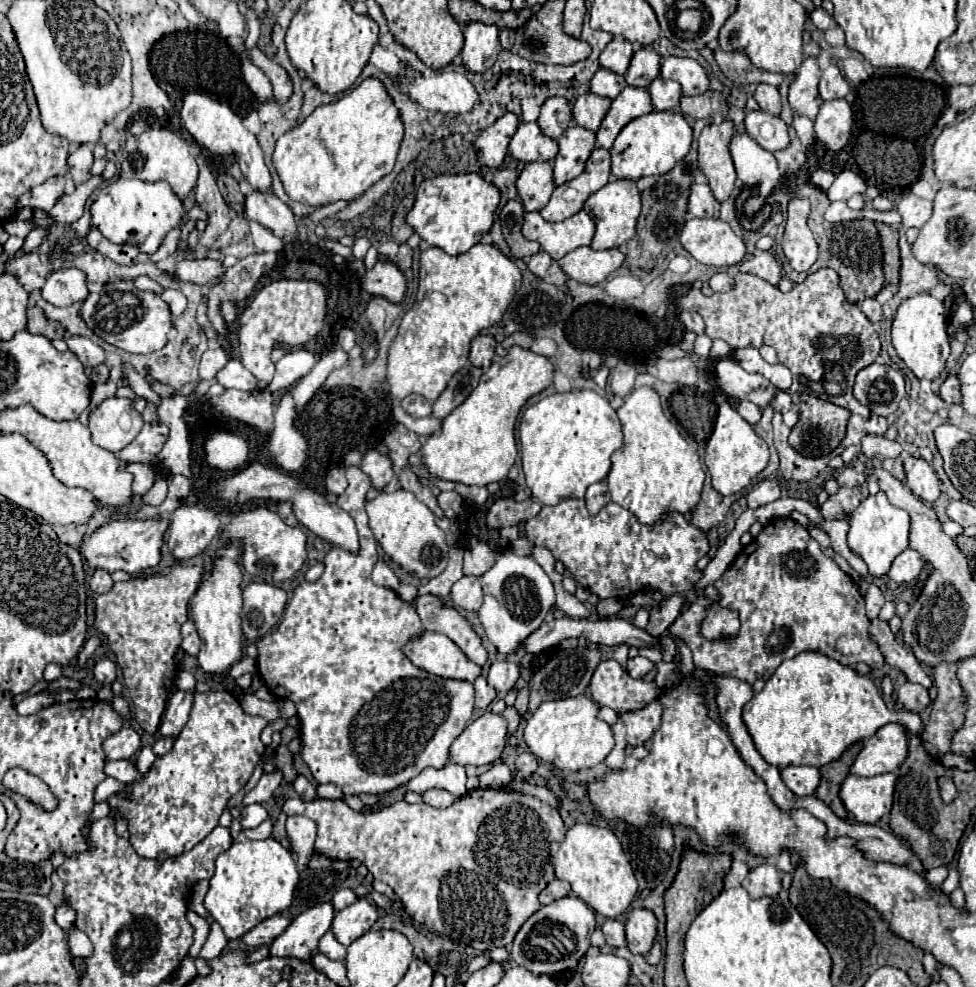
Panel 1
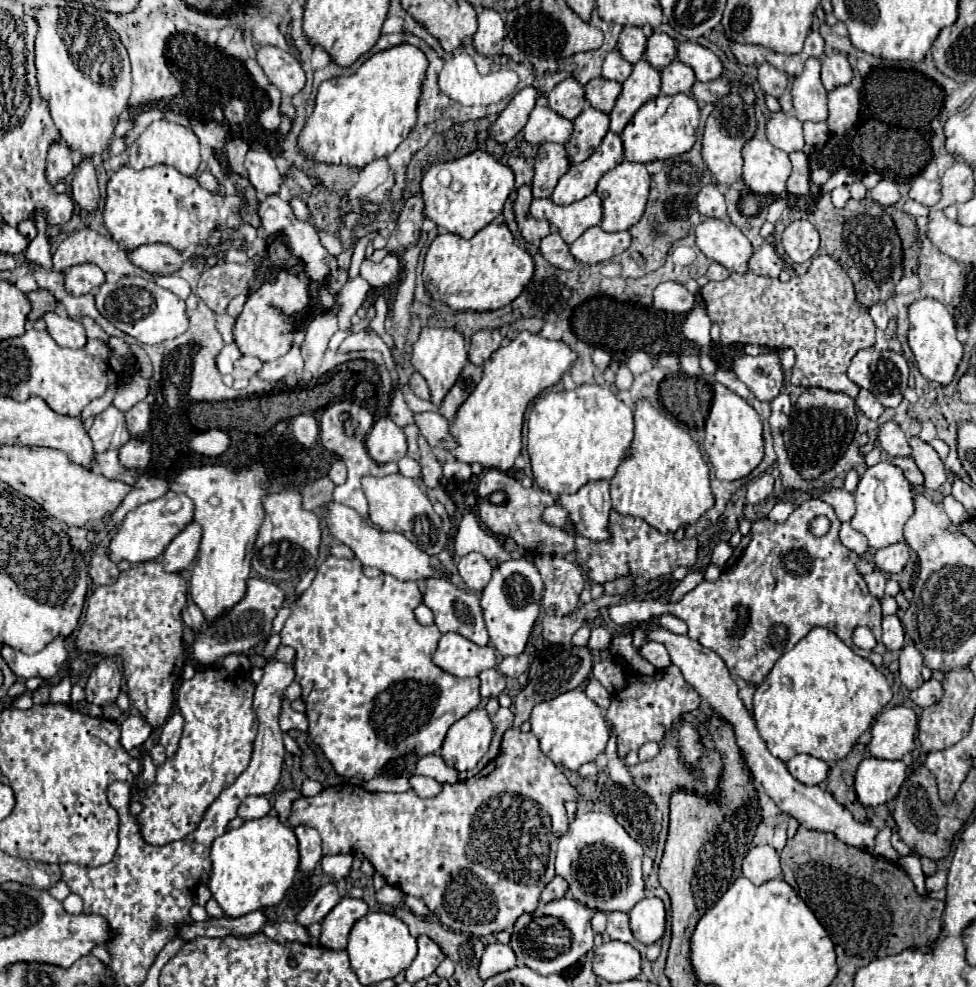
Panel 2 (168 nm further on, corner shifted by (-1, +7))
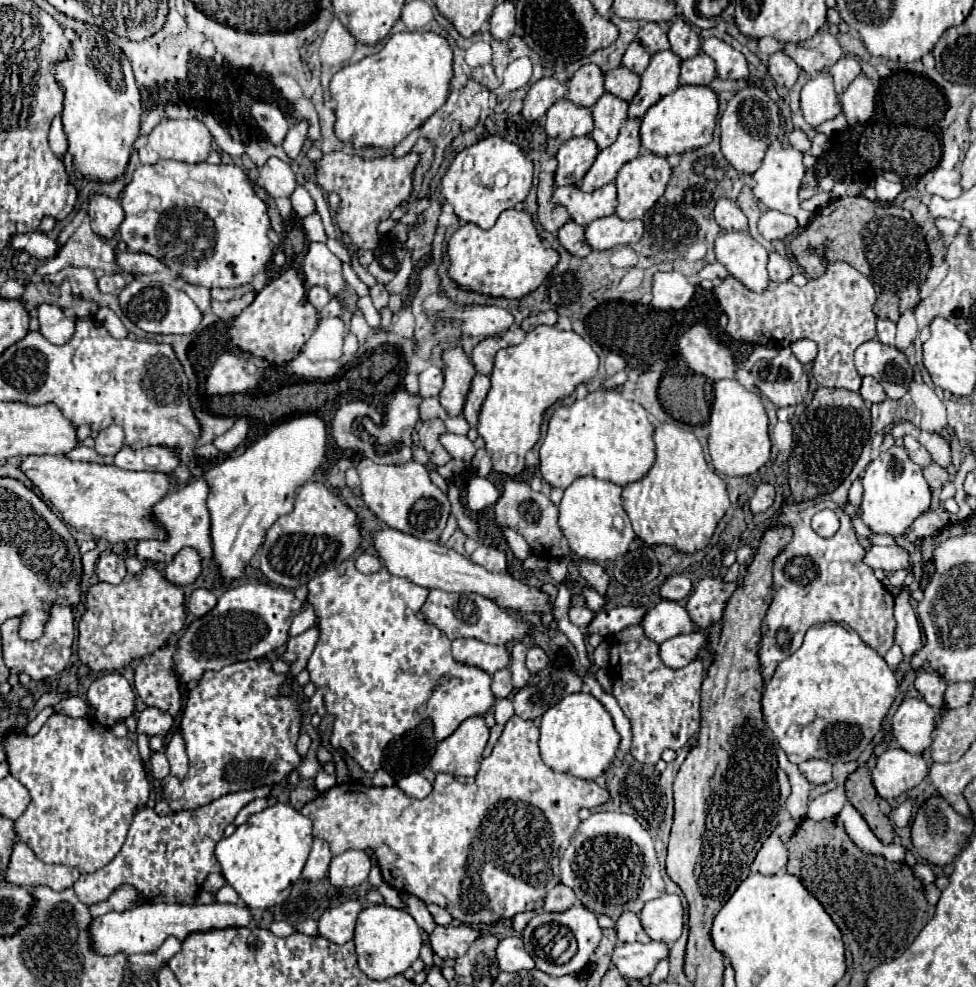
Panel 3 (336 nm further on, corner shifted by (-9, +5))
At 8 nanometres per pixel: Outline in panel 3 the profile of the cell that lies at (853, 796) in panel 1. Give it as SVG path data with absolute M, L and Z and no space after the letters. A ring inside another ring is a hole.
M888 749L878 757L872 771L872 783L882 799L896 799L916 787L928 775L928 765L920 755L900 749Z

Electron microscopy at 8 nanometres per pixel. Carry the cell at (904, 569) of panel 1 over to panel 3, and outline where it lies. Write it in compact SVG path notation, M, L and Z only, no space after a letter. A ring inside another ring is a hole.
M872 545L866 551L864 563L868 563L872 569L882 569L884 573L894 573L898 569L910 567L910 553L900 545L892 545L892 547Z

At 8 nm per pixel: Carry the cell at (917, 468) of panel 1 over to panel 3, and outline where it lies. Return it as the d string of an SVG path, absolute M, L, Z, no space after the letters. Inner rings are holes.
M920 431L918 443L926 447L926 451L932 455L932 461L938 463L940 467L950 467L950 445L936 433L926 433Z

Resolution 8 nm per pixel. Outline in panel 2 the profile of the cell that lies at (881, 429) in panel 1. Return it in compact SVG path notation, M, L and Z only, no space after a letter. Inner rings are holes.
M860 389L858 397L856 397L856 405L868 419L878 419L884 411L882 403L872 393L868 393L868 389Z

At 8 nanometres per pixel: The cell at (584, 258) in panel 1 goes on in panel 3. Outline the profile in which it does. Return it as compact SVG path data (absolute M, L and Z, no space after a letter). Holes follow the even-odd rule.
M616 215L608 219L596 219L586 227L586 243L594 251L608 251L618 245L632 245L642 239L644 227L640 219L622 221Z

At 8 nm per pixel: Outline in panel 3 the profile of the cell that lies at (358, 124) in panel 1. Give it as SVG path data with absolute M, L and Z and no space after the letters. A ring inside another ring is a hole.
M426 31L392 35L376 55L346 65L332 77L330 93L336 101L336 137L356 149L394 149L406 135L444 105L450 77L452 49L444 37Z

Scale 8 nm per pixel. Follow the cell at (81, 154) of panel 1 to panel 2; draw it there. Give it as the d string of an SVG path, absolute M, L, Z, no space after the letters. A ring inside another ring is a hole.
M82 159L80 171L72 179L72 199L76 201L78 207L86 211L98 211L98 201L100 201L100 191L96 183L96 169L90 159Z

